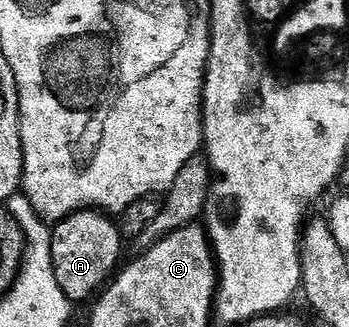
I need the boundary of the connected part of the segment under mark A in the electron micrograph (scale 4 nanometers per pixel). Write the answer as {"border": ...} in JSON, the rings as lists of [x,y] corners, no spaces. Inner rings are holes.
{"border":[[[91,208],[66,215],[52,230],[52,264],[56,272],[56,280],[60,284],[64,296],[74,304],[84,301],[85,298],[93,299],[107,285],[111,275],[119,269],[120,263],[123,261],[123,259],[121,260],[122,245],[124,245],[124,239],[117,221],[103,211]]]}

